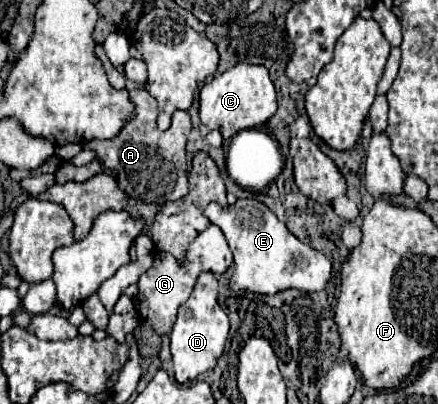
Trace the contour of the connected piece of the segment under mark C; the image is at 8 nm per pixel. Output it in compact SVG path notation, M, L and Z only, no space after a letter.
M238 63L230 71L208 81L200 91L200 121L208 129L218 129L228 141L238 131L264 125L276 113L276 89L266 67Z

